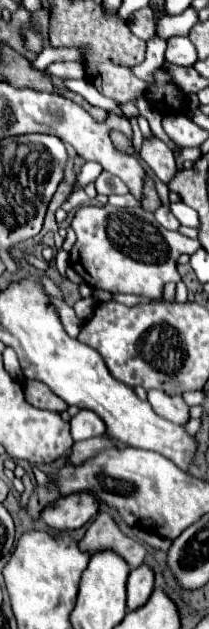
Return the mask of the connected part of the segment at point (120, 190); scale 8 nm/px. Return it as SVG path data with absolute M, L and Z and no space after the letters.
M101 172L101 176L95 180L97 192L99 194L127 194L129 190L123 188L121 184L113 184L113 178L109 178L109 172Z

